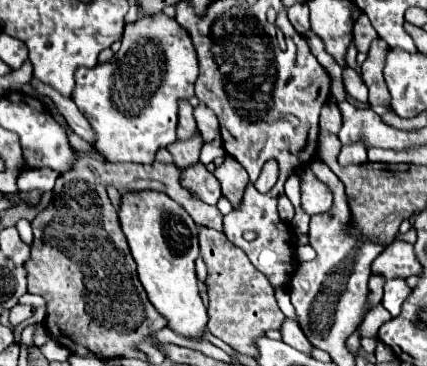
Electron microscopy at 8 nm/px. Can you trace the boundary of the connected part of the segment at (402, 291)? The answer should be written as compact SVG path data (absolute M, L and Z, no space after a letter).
M389 279L385 283L385 293L383 293L383 305L385 309L397 317L401 313L401 303L407 299L407 295L411 293L411 287L407 285L405 279Z

